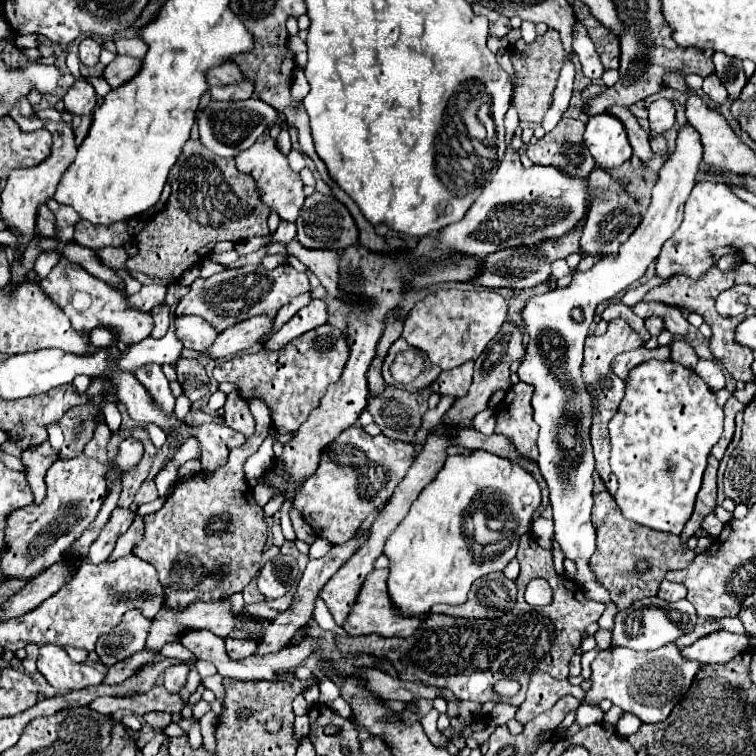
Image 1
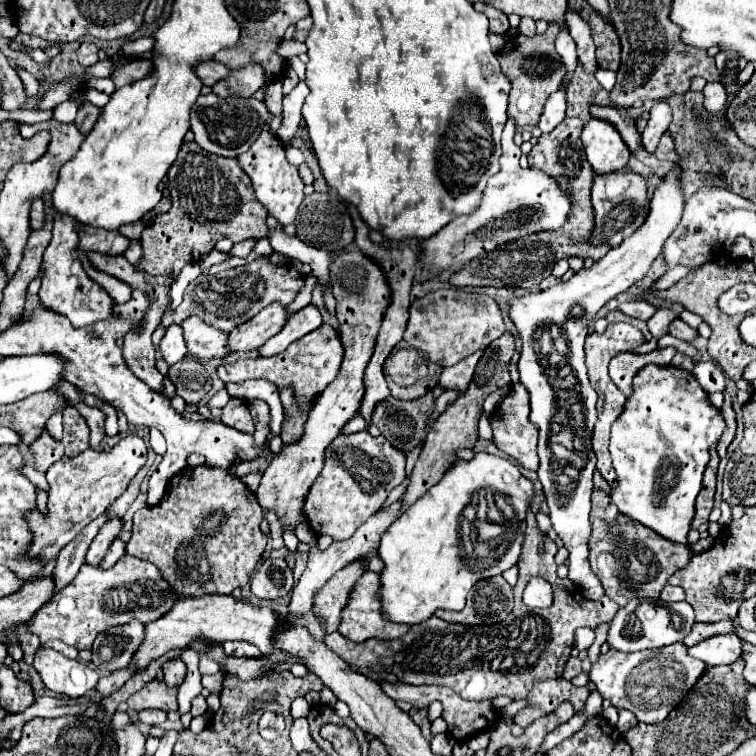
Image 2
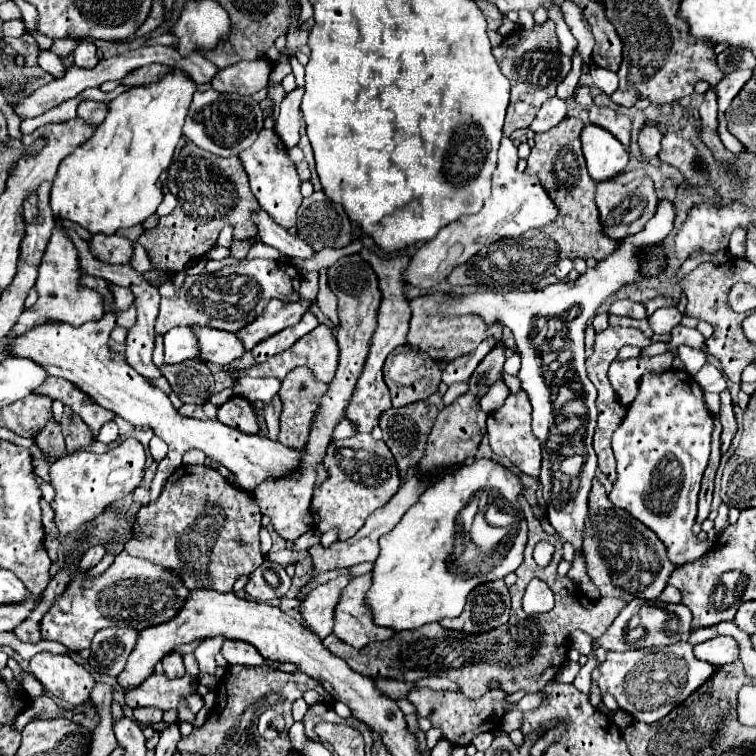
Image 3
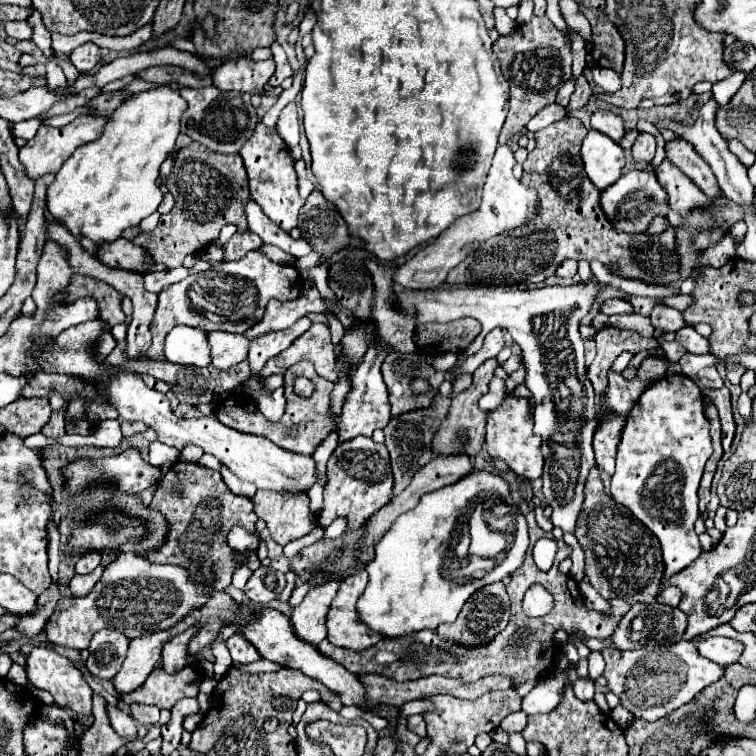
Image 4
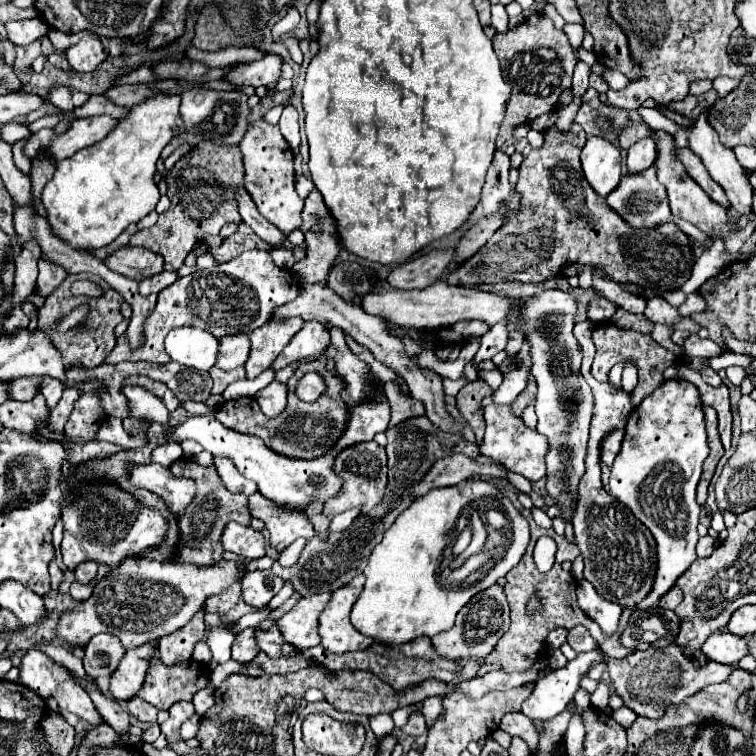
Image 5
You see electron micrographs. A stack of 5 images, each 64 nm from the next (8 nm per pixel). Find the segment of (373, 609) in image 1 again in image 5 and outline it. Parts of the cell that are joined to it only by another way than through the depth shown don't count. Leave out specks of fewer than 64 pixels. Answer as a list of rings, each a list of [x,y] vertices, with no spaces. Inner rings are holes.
[[[356,574],[356,578],[352,578],[348,586],[340,586],[340,590],[334,590],[332,600],[320,614],[320,644],[326,650],[342,654],[372,646],[374,640],[364,634],[358,634],[358,630],[350,622],[350,612],[358,594],[364,588],[364,580],[364,574]]]

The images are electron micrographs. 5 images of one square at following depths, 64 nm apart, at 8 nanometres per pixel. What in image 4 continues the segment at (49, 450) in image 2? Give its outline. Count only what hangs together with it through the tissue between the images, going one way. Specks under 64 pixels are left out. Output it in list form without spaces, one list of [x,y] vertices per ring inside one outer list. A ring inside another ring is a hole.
[[[64,402],[64,408],[62,408],[62,412],[60,414],[52,414],[52,418],[50,418],[50,422],[42,428],[42,434],[44,436],[52,436],[52,438],[60,438],[60,436],[64,436],[66,432],[64,432],[64,410],[66,410],[66,402]]]

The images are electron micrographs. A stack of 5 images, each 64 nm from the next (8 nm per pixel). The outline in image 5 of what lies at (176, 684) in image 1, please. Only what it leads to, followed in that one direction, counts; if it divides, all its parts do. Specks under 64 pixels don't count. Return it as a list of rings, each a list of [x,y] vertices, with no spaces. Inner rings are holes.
[[[198,612],[186,626],[160,638],[158,642],[160,660],[166,666],[174,666],[176,662],[186,662],[192,656],[194,644],[202,638],[202,634],[204,634],[204,612]]]

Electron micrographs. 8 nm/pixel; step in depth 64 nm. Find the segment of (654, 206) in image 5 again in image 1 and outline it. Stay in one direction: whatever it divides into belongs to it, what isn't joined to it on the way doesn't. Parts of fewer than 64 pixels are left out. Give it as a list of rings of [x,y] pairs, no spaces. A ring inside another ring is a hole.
[[[594,168],[588,176],[588,186],[594,190],[602,190],[592,204],[586,224],[582,228],[582,238],[580,238],[580,254],[582,256],[592,256],[592,258],[604,258],[604,254],[616,254],[616,250],[628,240],[628,234],[640,224],[640,212],[636,200],[626,192],[626,188],[616,182],[608,172],[602,168]]]

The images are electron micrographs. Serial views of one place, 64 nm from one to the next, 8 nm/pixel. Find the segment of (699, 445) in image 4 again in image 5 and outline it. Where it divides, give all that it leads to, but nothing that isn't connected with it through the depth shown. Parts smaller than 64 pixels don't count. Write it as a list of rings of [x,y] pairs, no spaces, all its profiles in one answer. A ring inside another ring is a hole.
[[[674,378],[662,382],[636,406],[624,428],[622,448],[612,464],[610,492],[652,532],[658,550],[658,572],[654,588],[636,608],[652,608],[678,576],[696,560],[698,514],[696,486],[702,464],[710,454],[700,392],[694,384]]]

